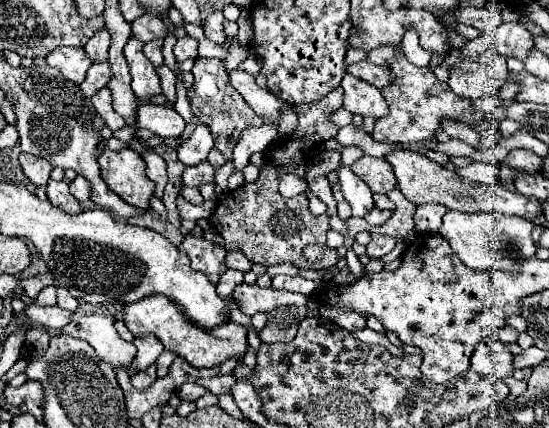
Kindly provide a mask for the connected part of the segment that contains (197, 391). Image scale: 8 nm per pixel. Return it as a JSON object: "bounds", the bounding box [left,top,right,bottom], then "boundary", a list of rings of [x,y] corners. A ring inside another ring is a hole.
{"bounds":[179,384,209,402],"boundary":[[[185,384],[185,386],[181,386],[181,390],[179,390],[179,398],[181,400],[187,400],[187,402],[195,402],[195,400],[199,400],[201,396],[205,396],[209,390],[205,390],[203,386],[199,386],[199,384]]]}

